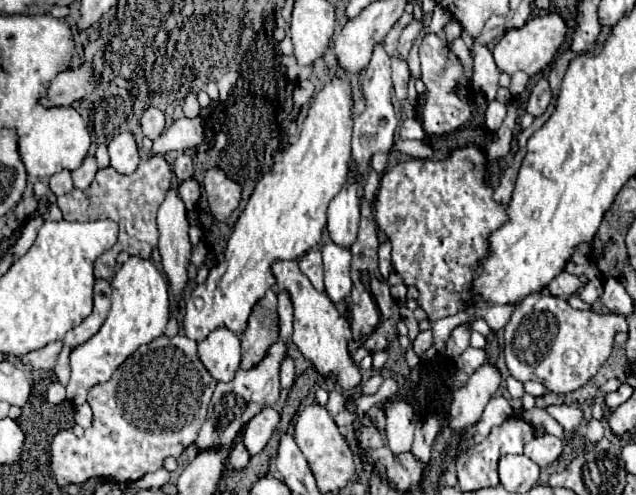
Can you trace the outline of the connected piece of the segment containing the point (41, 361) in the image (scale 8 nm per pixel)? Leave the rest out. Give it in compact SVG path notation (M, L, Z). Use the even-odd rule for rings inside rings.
M53 341L49 345L45 345L43 349L37 349L37 351L31 351L27 355L23 355L21 361L25 365L35 367L35 369L53 369L61 349L63 349L63 341Z

